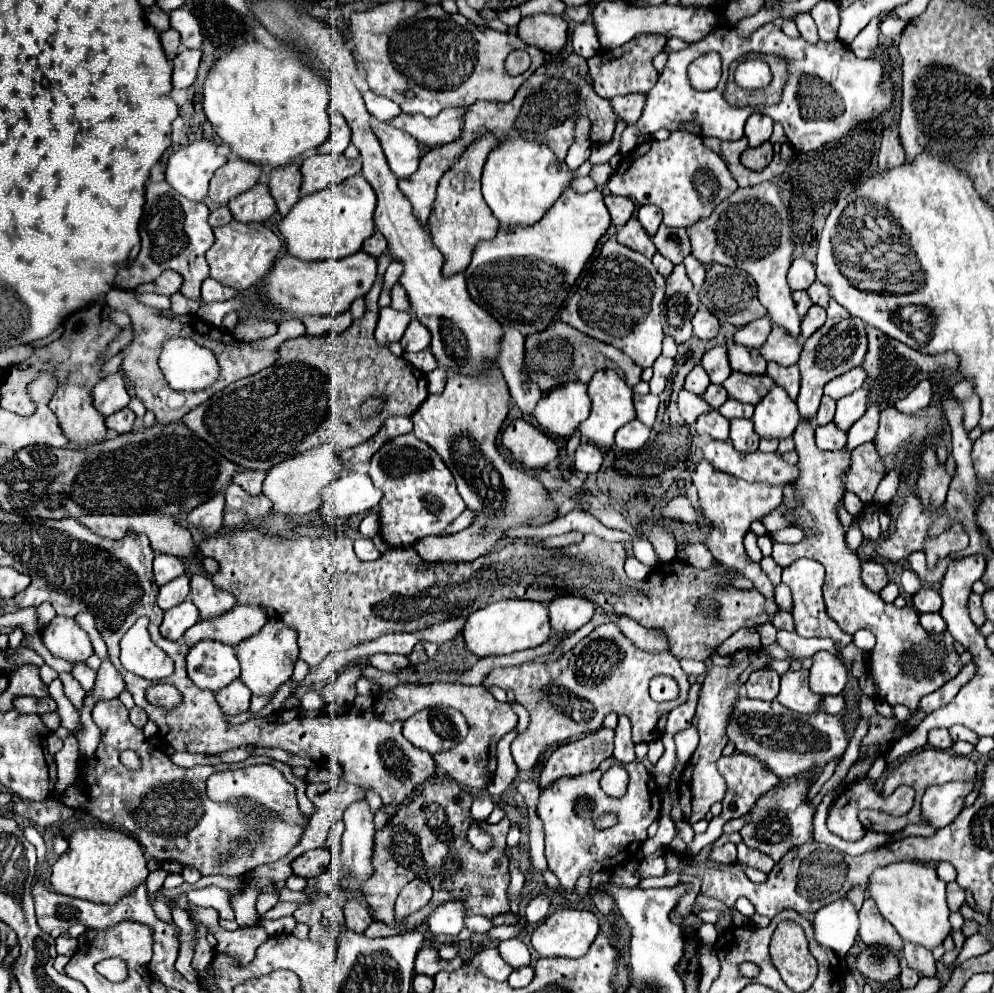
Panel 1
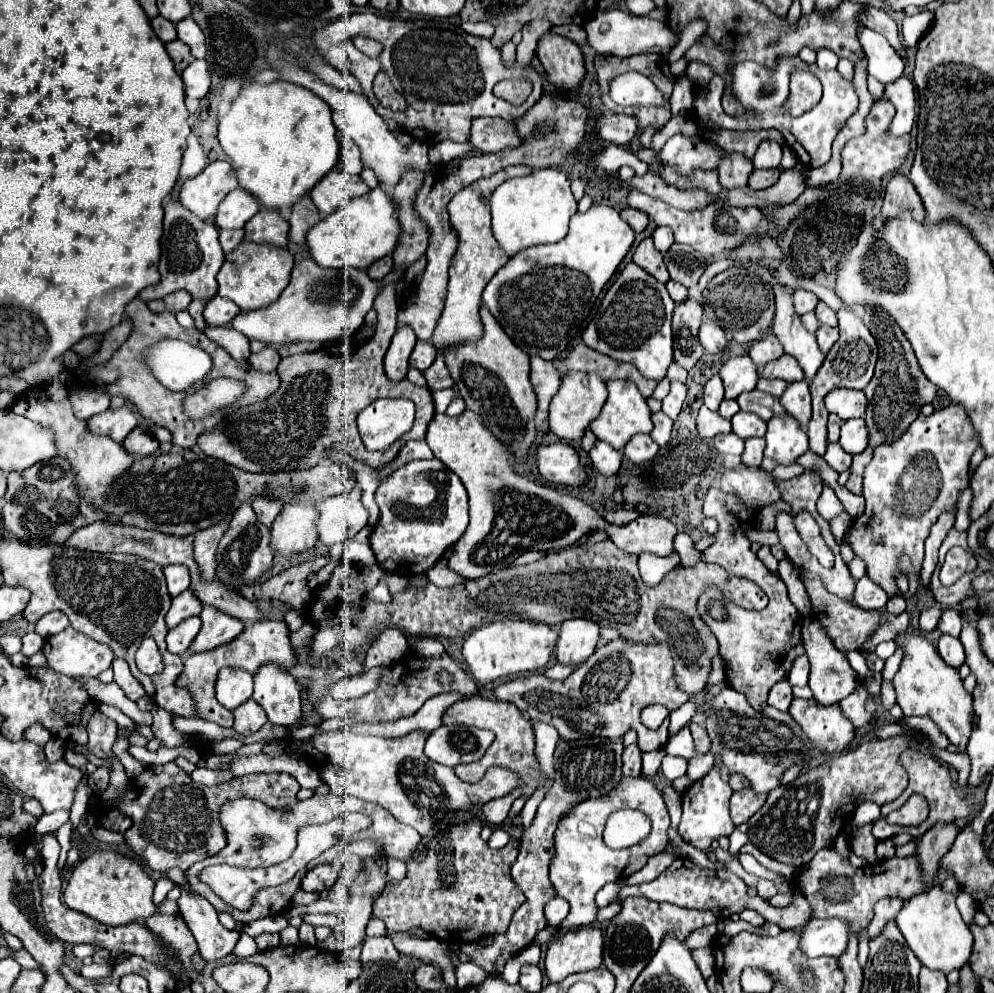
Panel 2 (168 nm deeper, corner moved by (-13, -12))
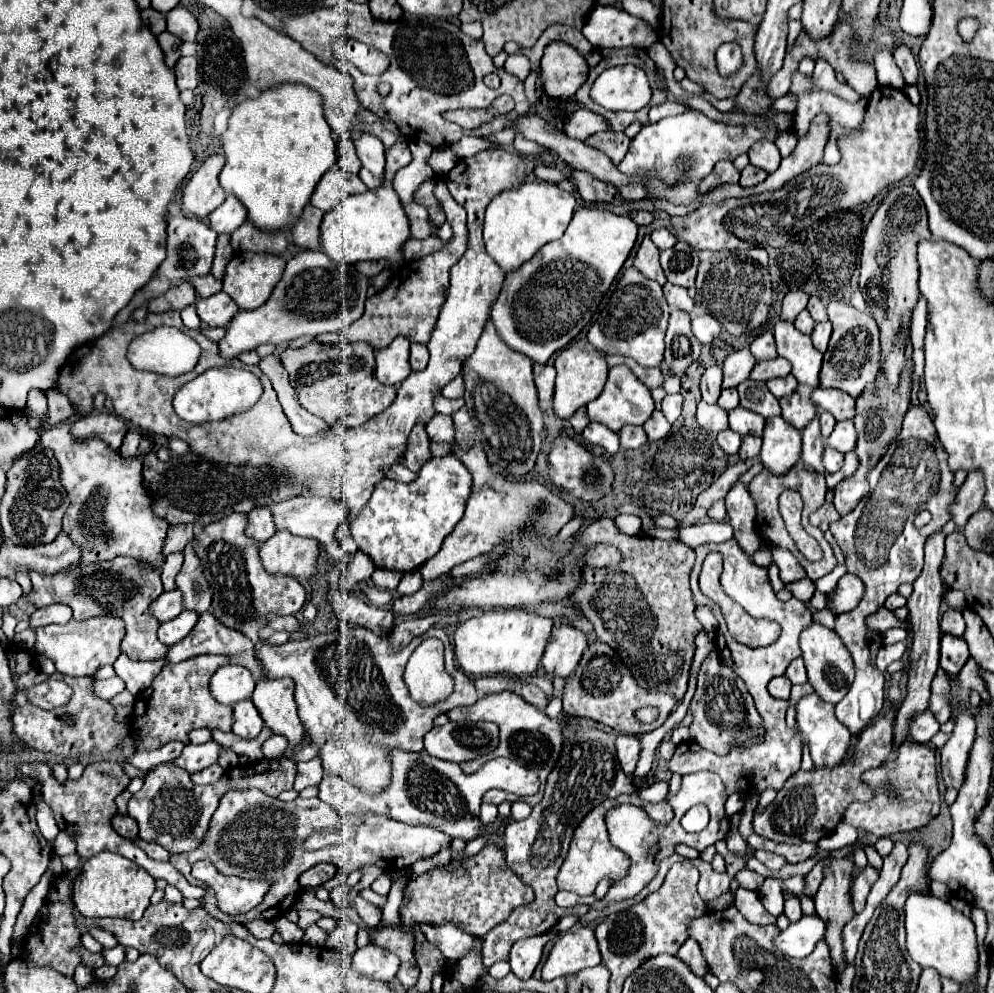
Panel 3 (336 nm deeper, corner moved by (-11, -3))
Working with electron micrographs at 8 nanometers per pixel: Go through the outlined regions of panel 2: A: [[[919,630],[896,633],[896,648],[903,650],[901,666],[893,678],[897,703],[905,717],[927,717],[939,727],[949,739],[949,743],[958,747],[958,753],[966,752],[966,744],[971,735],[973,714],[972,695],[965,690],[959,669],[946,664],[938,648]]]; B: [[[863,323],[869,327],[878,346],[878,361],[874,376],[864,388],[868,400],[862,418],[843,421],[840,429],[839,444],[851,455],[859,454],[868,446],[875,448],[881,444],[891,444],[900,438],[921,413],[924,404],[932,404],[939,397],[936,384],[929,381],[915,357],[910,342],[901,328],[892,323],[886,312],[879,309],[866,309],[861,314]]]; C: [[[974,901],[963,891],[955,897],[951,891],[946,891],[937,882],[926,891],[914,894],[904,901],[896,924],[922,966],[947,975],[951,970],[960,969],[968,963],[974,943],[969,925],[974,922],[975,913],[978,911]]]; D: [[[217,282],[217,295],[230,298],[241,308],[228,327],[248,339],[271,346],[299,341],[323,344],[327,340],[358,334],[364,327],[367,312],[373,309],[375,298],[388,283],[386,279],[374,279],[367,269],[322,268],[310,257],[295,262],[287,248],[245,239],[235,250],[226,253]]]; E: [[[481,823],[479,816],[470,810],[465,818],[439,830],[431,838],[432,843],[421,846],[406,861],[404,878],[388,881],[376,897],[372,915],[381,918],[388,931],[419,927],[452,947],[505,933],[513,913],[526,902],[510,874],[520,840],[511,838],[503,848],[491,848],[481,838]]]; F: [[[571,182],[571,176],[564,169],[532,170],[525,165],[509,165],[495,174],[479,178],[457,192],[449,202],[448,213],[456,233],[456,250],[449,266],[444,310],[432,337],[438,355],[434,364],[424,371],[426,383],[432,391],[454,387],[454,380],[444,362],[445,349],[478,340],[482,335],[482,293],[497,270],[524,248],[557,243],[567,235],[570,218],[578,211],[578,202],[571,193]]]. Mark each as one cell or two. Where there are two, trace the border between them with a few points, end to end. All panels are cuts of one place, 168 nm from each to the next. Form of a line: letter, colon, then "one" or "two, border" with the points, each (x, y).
A: one
B: two, border (864, 417), (868, 429), (868, 445)
C: two, border (955, 897), (954, 905), (960, 917), (968, 926)
D: two, border (295, 262), (291, 268), (288, 283), (273, 301), (256, 309), (241, 311)
E: one
F: two, border (532, 170), (524, 175), (508, 177), (489, 198), (492, 233), (509, 256)

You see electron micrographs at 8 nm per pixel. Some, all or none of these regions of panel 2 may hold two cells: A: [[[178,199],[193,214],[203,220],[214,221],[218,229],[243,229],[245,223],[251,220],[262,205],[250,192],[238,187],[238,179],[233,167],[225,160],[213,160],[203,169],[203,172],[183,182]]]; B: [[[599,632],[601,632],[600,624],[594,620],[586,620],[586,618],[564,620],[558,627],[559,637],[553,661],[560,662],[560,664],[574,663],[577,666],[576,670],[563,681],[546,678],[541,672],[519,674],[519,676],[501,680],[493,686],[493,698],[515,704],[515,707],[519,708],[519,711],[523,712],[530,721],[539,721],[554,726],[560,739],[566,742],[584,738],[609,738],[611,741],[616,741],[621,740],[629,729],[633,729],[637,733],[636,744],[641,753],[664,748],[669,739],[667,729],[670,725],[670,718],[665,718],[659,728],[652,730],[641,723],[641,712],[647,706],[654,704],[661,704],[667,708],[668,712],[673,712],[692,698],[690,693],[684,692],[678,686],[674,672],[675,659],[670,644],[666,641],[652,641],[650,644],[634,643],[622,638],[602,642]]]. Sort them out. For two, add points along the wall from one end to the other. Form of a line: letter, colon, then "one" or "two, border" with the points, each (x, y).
A: two, border (237, 187), (231, 189), (222, 198), (213, 219)
B: two, border (601, 641), (586, 660), (577, 666)

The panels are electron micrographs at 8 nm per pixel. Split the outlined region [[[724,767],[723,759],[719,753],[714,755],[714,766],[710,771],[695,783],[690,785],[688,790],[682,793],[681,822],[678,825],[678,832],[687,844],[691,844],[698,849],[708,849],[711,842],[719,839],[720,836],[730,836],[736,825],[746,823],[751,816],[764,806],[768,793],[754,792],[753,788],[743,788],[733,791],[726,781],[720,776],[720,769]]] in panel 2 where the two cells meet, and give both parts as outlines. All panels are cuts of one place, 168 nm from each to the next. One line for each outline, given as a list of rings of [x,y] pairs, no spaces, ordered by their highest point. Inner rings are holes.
[[[716,753],[714,766],[711,767],[710,771],[704,778],[696,780],[688,790],[682,793],[683,816],[681,816],[681,822],[678,825],[678,832],[685,840],[684,842],[698,849],[708,849],[713,840],[719,839],[720,836],[730,836],[736,828],[730,815],[730,799],[734,791],[720,776],[722,767],[724,767],[723,759],[719,753]]]
[[[750,787],[733,792],[730,799],[731,820],[735,825],[746,823],[764,806],[767,798],[768,793],[757,793]]]

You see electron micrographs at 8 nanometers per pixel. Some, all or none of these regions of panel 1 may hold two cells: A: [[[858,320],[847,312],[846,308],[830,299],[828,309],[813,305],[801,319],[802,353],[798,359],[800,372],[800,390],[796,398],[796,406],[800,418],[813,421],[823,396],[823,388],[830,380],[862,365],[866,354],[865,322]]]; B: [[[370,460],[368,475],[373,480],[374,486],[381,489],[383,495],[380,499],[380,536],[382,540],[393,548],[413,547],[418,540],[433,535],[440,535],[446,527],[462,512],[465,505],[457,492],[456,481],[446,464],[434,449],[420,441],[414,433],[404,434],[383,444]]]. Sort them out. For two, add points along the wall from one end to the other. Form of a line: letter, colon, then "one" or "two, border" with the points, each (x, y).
A: two, border (827, 309), (825, 321), (803, 340)
B: one

